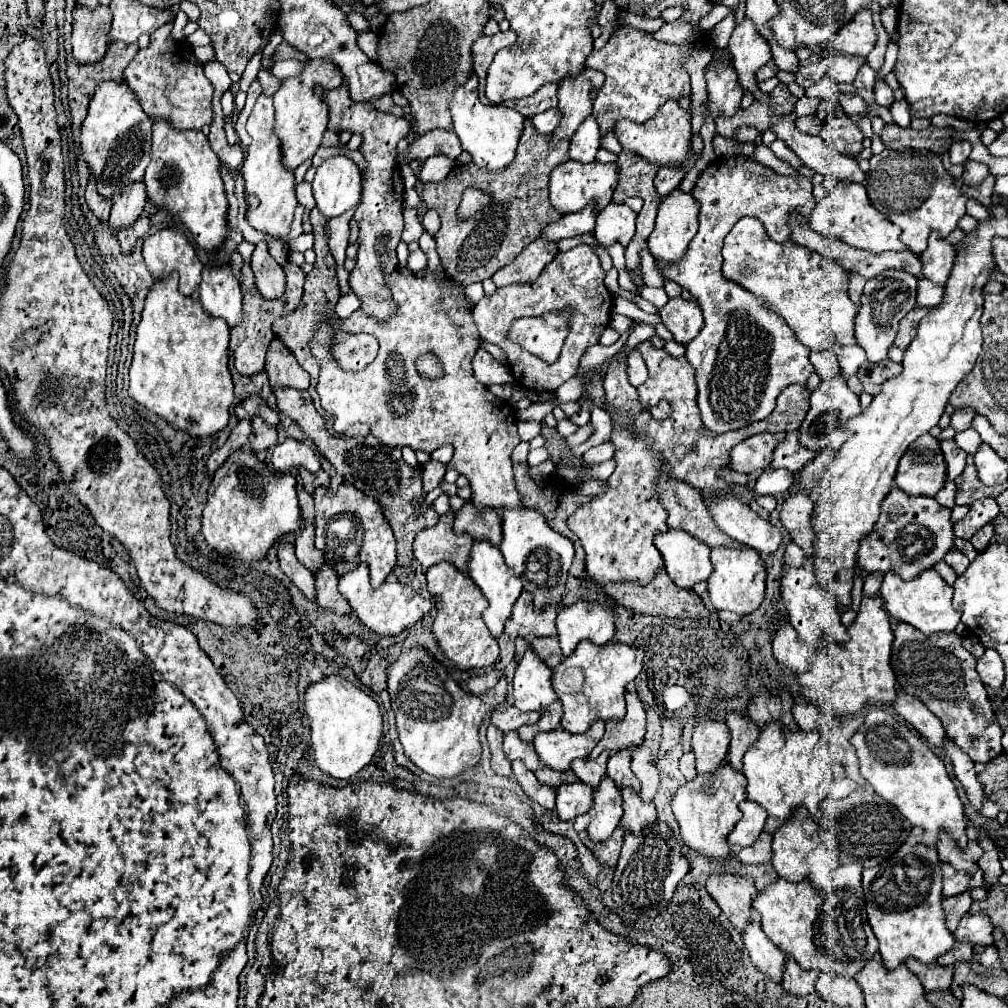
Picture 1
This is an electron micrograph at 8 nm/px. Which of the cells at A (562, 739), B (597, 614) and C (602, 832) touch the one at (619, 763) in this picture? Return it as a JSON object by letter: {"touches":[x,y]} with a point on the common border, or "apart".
{"A":"apart","B":"apart","C":{"touches":[613,782]}}

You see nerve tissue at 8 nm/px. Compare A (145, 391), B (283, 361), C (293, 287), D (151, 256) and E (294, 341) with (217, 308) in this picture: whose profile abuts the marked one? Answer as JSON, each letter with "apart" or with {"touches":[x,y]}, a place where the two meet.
{"A":{"touches":[212,317]},"B":"apart","C":{"touches":[242,311]},"D":{"touches":[200,281]},"E":"apart"}

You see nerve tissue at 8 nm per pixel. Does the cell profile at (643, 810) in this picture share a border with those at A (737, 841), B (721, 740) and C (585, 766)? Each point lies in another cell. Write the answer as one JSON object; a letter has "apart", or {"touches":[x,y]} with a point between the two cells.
{"A":"apart","B":"apart","C":"apart"}

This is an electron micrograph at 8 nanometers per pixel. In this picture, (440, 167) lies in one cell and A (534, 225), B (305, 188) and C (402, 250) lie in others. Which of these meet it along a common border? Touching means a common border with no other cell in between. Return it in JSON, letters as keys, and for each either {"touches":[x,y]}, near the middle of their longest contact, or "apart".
{"A":{"touches":[438,180]},"B":"apart","C":"apart"}

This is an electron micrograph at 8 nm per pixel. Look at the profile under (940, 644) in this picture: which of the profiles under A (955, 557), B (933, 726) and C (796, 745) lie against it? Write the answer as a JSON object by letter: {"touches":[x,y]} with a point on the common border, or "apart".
{"A":"apart","B":{"touches":[927,709]},"C":"apart"}

